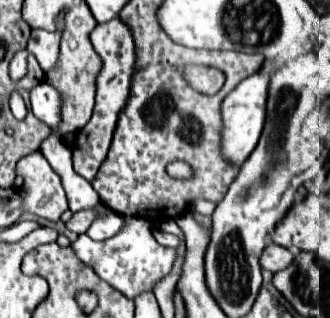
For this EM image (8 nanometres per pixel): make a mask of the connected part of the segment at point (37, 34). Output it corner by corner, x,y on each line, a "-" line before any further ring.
64,26
59,27
53,33
38,29
31,32
26,50
35,55
44,72
57,66
60,36
63,29

